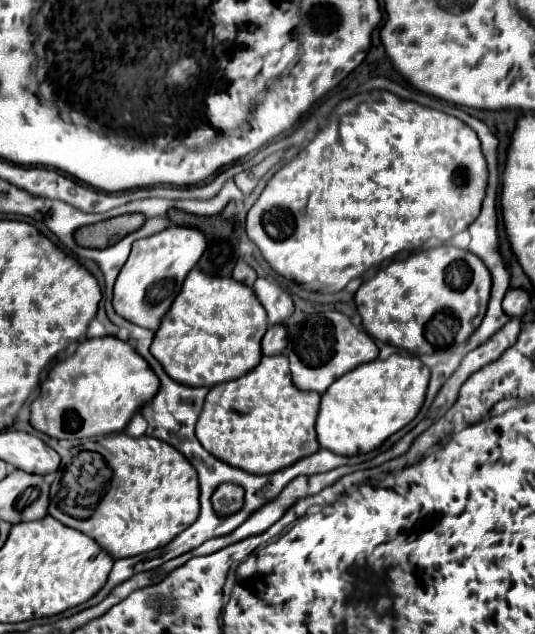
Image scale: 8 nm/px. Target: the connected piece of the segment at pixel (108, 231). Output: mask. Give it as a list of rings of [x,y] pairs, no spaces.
[[[125,214],[99,224],[83,226],[75,232],[75,240],[83,248],[107,248],[145,224],[143,214]]]

